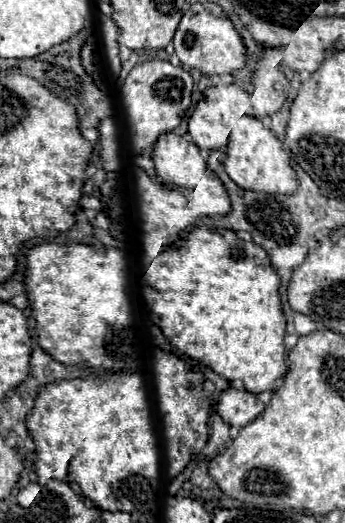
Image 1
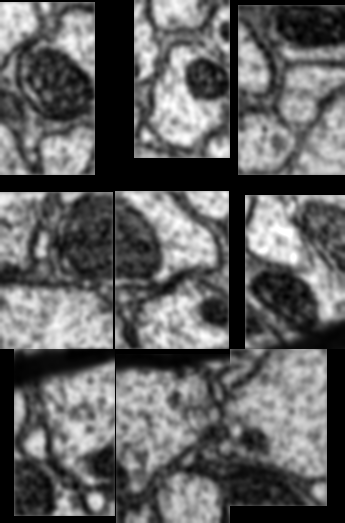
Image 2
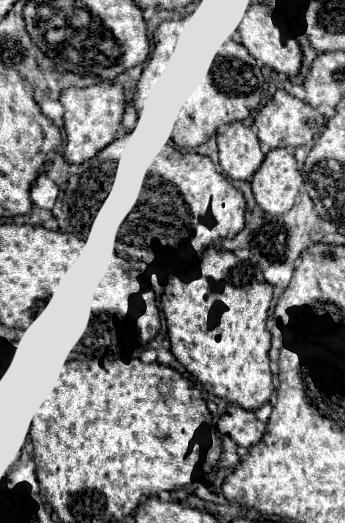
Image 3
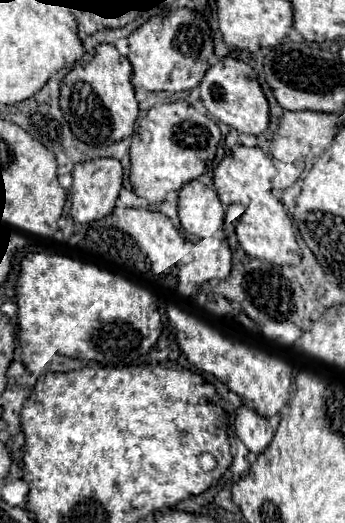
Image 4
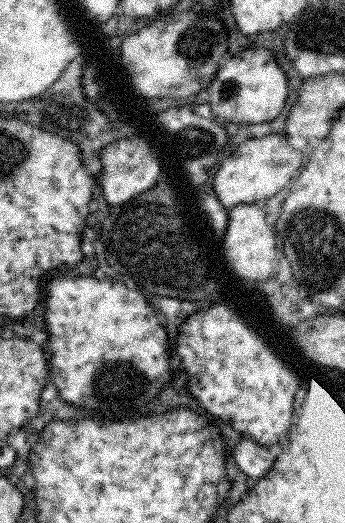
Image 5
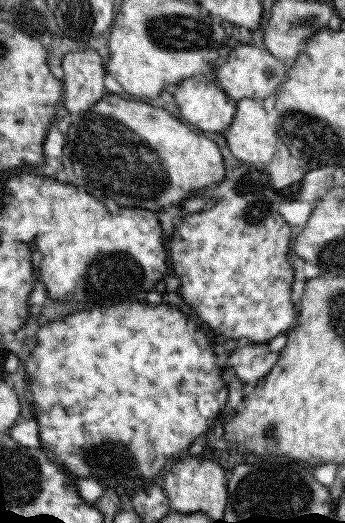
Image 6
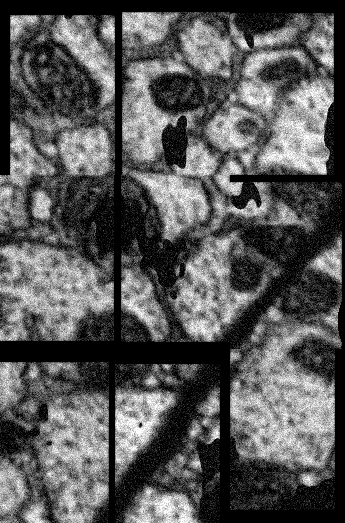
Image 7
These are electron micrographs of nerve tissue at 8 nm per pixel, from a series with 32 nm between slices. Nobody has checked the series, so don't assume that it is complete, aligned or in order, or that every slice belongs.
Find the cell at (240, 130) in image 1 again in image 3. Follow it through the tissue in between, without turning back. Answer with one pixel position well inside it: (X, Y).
(276, 185)

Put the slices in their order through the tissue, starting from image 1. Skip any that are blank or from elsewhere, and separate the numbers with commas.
1, 4, 5, 2, 6, 7, 3

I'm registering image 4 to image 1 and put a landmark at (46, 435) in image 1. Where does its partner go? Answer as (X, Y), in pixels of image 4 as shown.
(38, 430)

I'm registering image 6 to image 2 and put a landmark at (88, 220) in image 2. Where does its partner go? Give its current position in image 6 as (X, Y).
(96, 133)

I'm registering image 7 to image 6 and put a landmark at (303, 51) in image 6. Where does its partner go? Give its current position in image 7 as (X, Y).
(286, 102)

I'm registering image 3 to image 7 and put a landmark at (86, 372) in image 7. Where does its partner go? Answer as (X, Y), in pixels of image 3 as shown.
(89, 343)

